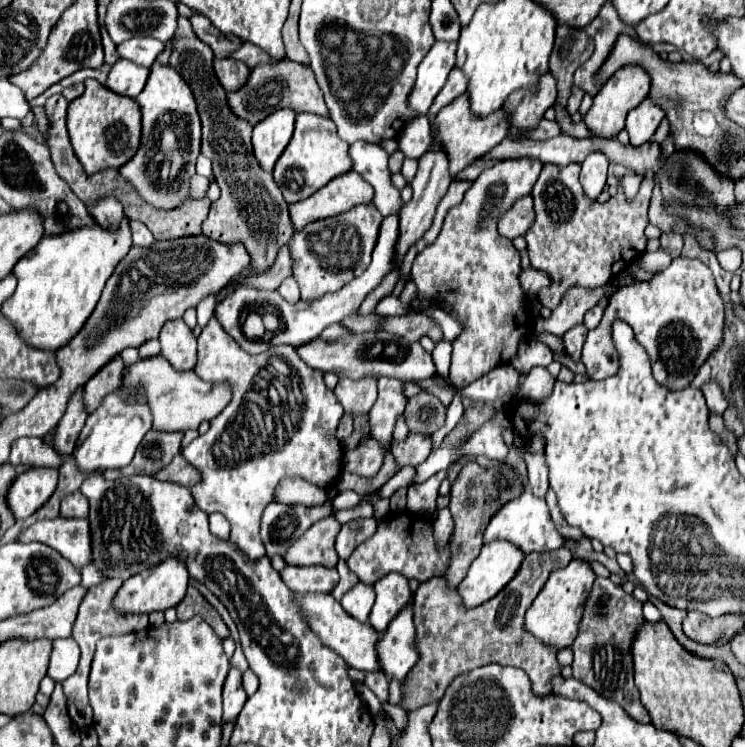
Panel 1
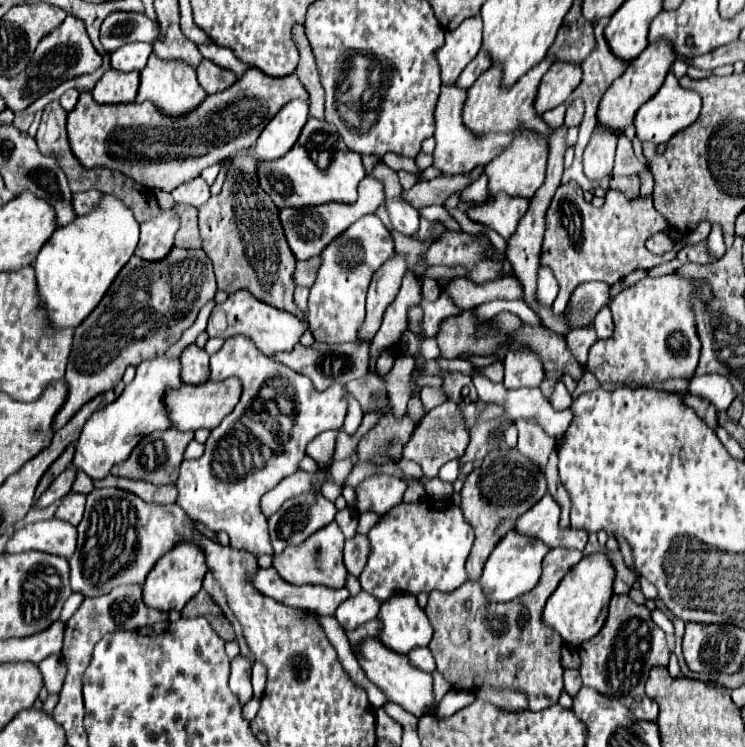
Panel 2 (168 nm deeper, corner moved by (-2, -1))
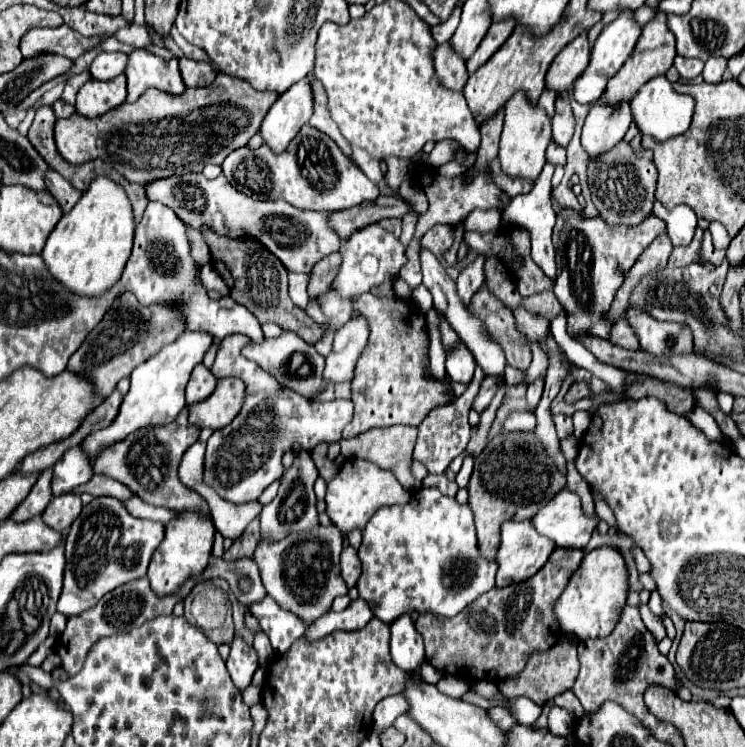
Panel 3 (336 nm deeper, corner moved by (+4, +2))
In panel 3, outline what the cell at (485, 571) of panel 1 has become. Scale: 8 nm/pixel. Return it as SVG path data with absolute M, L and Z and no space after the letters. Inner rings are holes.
M508 520L508 522L504 522L502 524L502 544L500 544L500 550L498 550L498 556L496 556L496 560L498 560L496 586L502 588L502 586L514 584L514 582L528 580L530 576L534 576L546 564L546 560L550 558L554 548L556 548L556 542L538 534L530 520L526 520L526 522Z

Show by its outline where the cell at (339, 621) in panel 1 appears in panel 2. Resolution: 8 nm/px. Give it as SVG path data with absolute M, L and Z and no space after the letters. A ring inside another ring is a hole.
M366 637L364 641L360 641L358 649L360 649L358 651L360 653L358 655L358 663L364 669L366 677L374 685L378 685L382 689L382 693L390 701L402 705L404 709L408 709L416 717L424 715L426 711L428 713L436 711L436 701L432 699L432 675L430 673L424 673L424 671L412 667L410 661L408 661L408 657L404 657L404 655L388 649L382 641L376 641L376 637Z

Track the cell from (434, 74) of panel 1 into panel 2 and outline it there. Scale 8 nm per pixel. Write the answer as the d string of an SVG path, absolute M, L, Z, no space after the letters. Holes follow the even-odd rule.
M480 15L472 17L472 21L464 21L454 31L446 33L446 41L440 49L436 49L436 61L440 65L442 85L452 85L462 69L476 57L480 51L482 37L482 21Z

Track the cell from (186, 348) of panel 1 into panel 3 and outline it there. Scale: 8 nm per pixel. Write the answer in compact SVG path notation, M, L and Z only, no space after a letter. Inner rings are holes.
M196 366L186 386L186 402L192 406L206 400L214 392L216 384L218 384L218 378L214 378L210 370L206 370L204 366Z

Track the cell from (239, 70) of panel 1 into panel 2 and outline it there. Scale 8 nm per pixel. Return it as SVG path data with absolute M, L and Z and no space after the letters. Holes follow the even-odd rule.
M204 59L204 61L200 63L200 67L198 67L198 81L200 81L200 85L204 87L204 91L206 91L208 95L228 89L236 79L238 79L238 77L236 77L232 71L218 67L218 65L212 63L210 59Z

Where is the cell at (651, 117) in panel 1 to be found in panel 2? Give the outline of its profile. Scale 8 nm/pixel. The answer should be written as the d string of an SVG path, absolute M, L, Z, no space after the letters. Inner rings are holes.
M670 71L664 80L664 85L660 87L660 91L650 99L646 101L636 117L634 117L634 127L636 127L636 137L644 143L644 141L650 141L650 143L666 143L676 131L688 127L692 121L696 121L698 113L700 113L700 95L694 93L694 91L684 91L682 87L674 87L678 85L678 79L676 75Z

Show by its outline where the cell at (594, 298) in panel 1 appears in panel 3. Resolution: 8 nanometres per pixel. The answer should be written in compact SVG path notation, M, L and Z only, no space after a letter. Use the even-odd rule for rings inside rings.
M706 230L704 232L704 240L702 240L702 258L706 258L708 262L714 262L714 266L720 266L722 260L724 260L726 252L724 250L716 250L712 246L712 238L710 238L710 232Z

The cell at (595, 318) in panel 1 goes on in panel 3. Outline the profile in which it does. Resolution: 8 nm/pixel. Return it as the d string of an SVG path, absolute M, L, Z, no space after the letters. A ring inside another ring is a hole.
M620 316L620 320L614 324L614 332L612 332L612 342L616 346L622 346L626 350L640 350L638 346L638 336L632 332L628 320L624 316Z

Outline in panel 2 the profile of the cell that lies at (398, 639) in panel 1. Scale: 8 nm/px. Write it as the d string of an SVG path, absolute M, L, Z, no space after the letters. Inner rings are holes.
M428 647L412 649L412 651L408 651L406 657L408 657L410 663L412 663L414 667L418 667L420 671L434 671L434 669L436 669L436 665L434 665L434 657L432 657L432 653L430 653Z

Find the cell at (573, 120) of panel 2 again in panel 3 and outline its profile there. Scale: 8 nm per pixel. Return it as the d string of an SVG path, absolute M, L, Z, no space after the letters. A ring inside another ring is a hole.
M568 92L558 94L556 100L556 114L552 118L552 140L558 146L568 146L568 142L572 140L574 134L574 114L570 108L570 96Z

